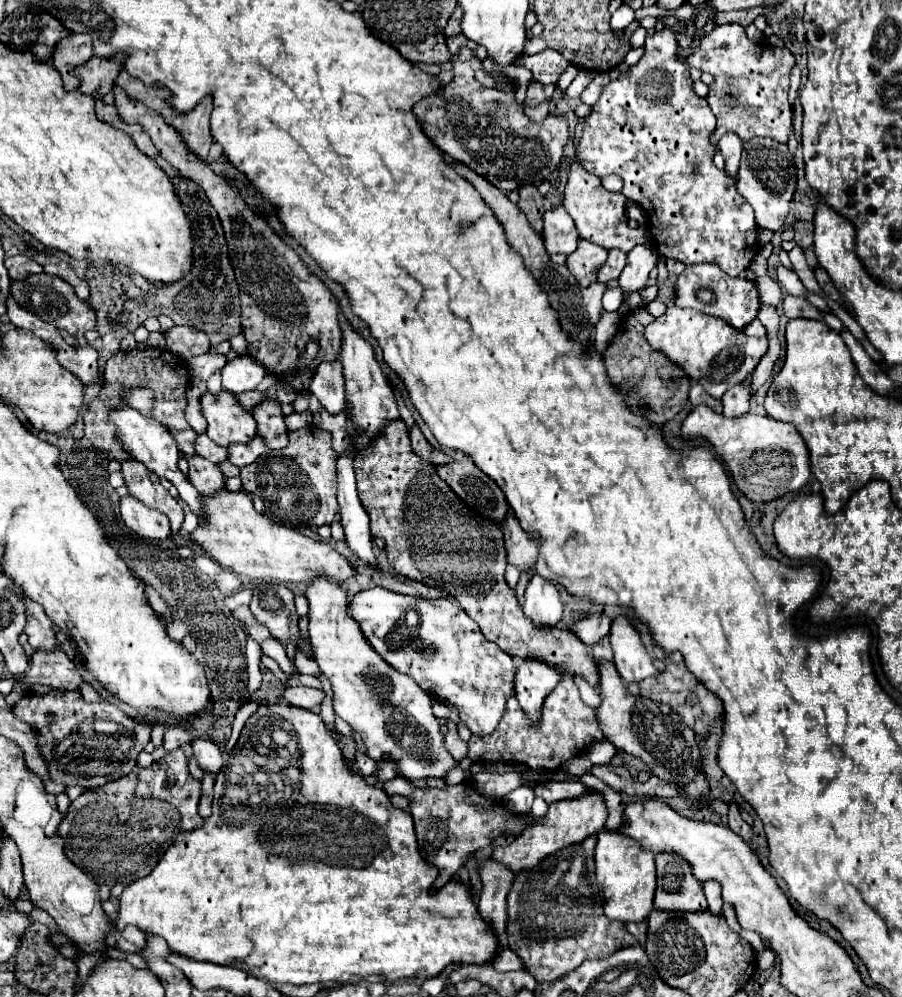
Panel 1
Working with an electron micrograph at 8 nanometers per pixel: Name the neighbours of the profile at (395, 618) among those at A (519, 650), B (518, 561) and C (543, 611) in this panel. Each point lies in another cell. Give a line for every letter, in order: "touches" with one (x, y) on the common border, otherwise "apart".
A: touches (480, 630)
B: apart
C: apart

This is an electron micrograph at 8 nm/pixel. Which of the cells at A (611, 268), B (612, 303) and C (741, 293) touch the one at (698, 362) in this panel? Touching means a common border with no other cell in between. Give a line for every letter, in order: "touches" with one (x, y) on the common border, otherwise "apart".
A: apart
B: apart
C: touches (705, 313)

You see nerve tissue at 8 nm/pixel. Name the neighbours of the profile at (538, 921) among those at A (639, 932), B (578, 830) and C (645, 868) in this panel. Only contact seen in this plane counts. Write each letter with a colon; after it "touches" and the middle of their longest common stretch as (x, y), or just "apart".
A: touches (631, 933)
B: touches (553, 854)
C: touches (599, 888)

